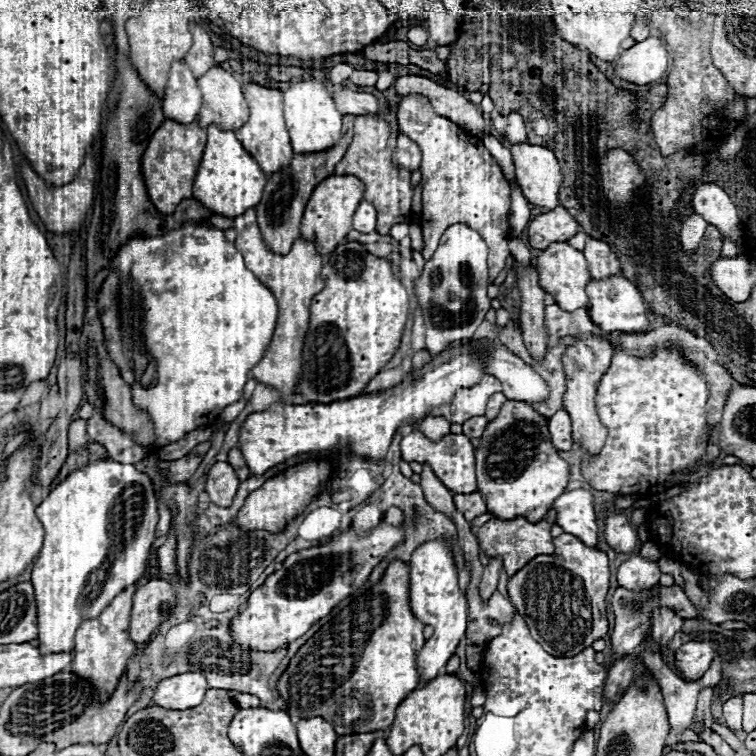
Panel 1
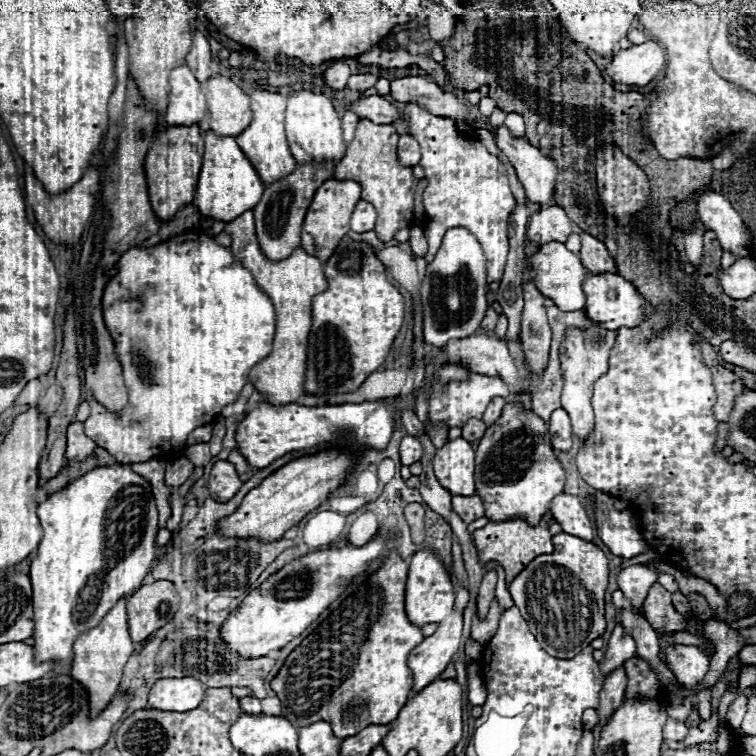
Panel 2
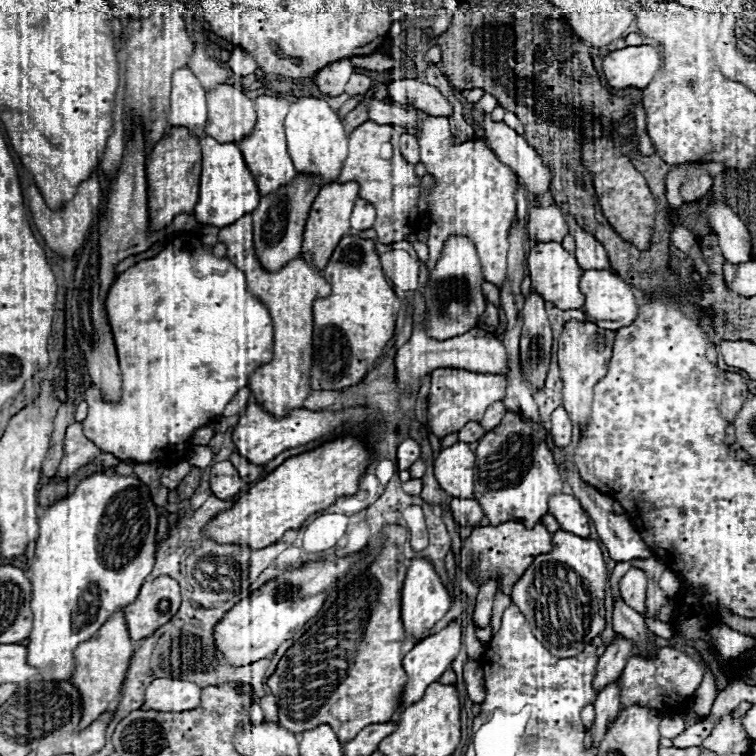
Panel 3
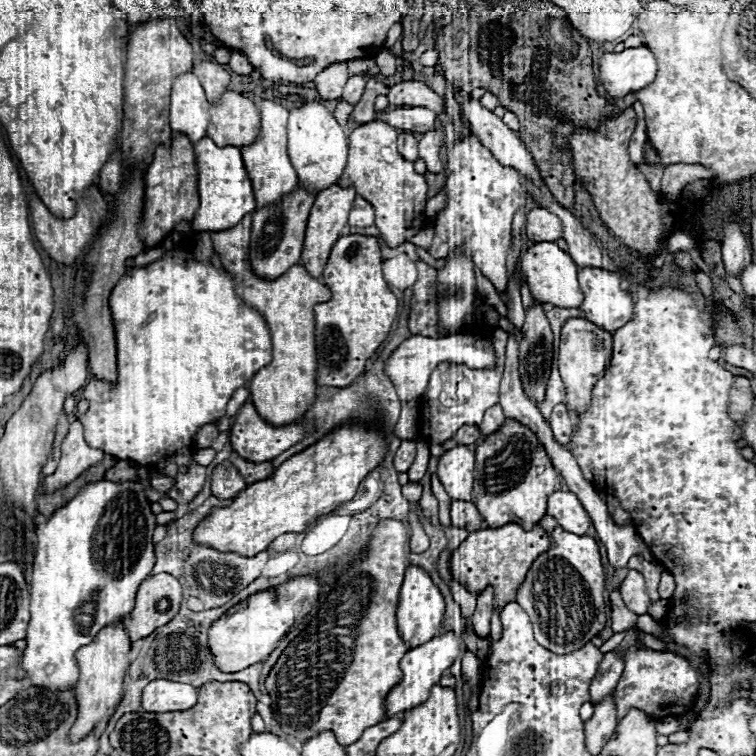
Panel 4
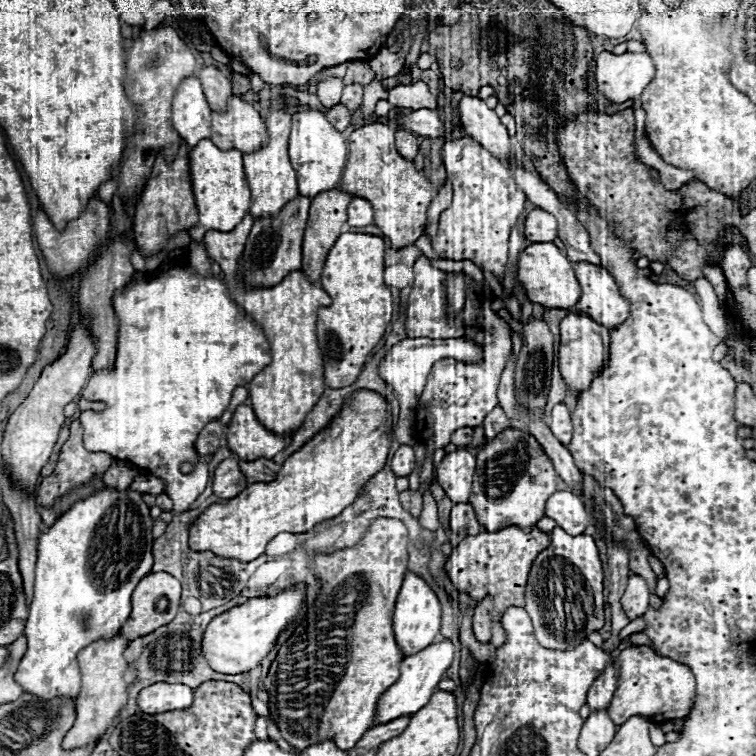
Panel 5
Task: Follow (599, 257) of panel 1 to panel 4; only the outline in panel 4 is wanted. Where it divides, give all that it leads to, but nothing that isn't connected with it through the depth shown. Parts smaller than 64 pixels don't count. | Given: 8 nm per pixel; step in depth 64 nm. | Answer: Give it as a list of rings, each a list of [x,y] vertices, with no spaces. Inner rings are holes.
[[[552,202],[546,208],[550,208],[554,214],[560,216],[564,226],[564,240],[568,242],[568,254],[572,256],[576,266],[602,268],[602,248],[596,242],[596,238],[588,232],[588,228],[584,228],[582,222],[574,214],[564,210],[558,202]]]

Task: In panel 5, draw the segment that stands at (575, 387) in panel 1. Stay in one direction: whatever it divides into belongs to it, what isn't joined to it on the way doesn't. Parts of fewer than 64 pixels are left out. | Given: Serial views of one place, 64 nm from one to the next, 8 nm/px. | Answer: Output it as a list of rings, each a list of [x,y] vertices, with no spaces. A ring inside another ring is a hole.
[[[568,314],[560,322],[560,348],[558,348],[558,362],[564,382],[568,384],[568,390],[578,398],[580,392],[588,390],[596,374],[602,370],[606,360],[606,348],[604,348],[604,326],[596,324],[584,314]]]

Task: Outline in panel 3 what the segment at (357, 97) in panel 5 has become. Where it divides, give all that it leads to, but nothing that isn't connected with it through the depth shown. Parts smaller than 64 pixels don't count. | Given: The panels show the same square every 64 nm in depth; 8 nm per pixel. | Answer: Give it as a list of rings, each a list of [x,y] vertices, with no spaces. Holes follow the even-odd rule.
[[[352,74],[350,76],[350,80],[348,80],[348,84],[346,84],[346,92],[350,94],[350,96],[358,96],[358,94],[364,94],[370,86],[372,86],[372,78],[368,78],[368,76],[362,76],[362,74]]]

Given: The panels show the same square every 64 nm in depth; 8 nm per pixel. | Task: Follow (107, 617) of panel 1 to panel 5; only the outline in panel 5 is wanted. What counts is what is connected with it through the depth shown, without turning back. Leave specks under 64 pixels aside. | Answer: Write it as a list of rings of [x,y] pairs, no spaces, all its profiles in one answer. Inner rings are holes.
[[[116,634],[108,640],[100,638],[78,652],[78,662],[82,672],[82,688],[80,688],[80,694],[76,696],[78,716],[70,732],[64,736],[64,742],[62,742],[64,748],[96,744],[102,738],[102,734],[108,730],[116,714],[126,706],[126,698],[128,698],[126,684],[124,684],[124,672],[128,668],[128,662],[124,658],[126,648],[128,648],[128,638],[124,638],[122,634]]]

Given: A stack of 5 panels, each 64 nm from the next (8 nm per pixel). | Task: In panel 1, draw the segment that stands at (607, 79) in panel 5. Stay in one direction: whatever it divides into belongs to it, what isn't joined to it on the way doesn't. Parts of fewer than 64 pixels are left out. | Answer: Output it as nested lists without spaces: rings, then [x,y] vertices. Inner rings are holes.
[[[654,34],[622,52],[616,64],[616,74],[626,82],[652,84],[666,76],[668,64],[670,54],[666,44],[660,36]]]

